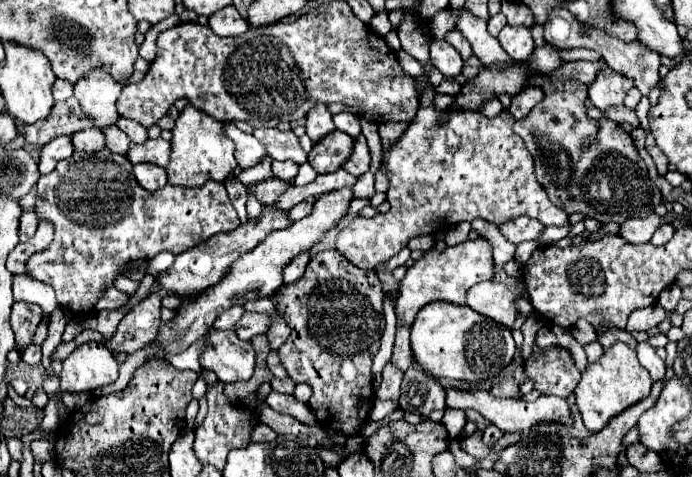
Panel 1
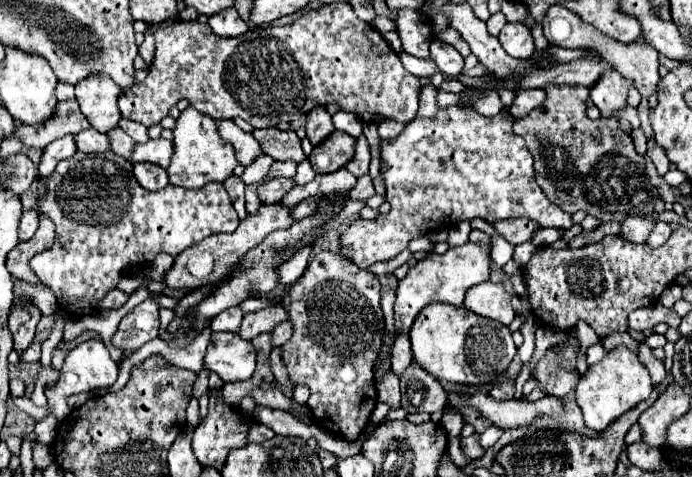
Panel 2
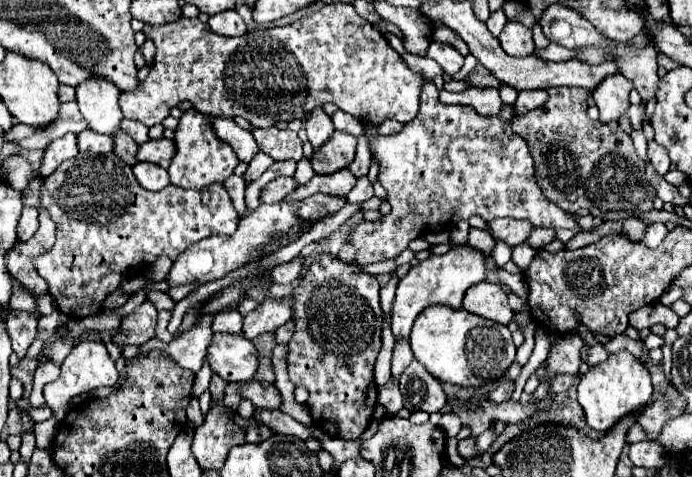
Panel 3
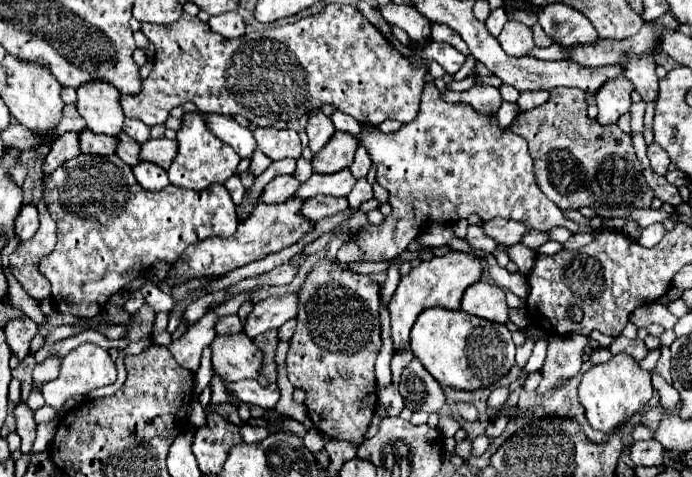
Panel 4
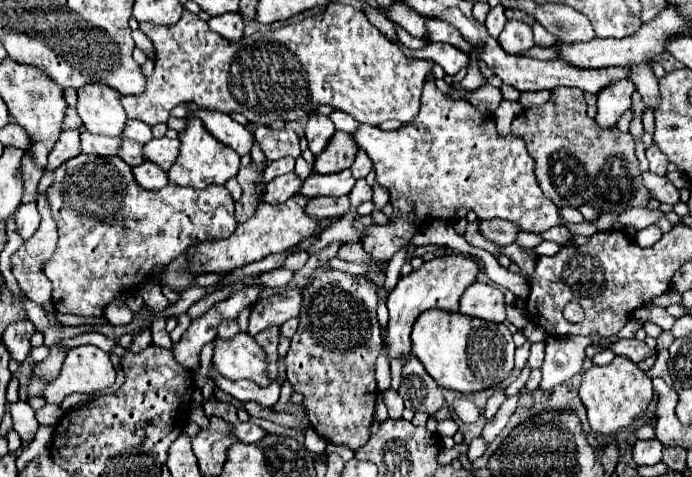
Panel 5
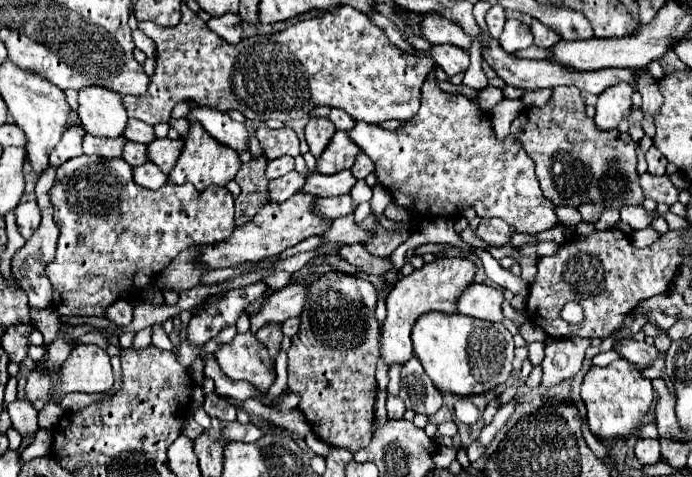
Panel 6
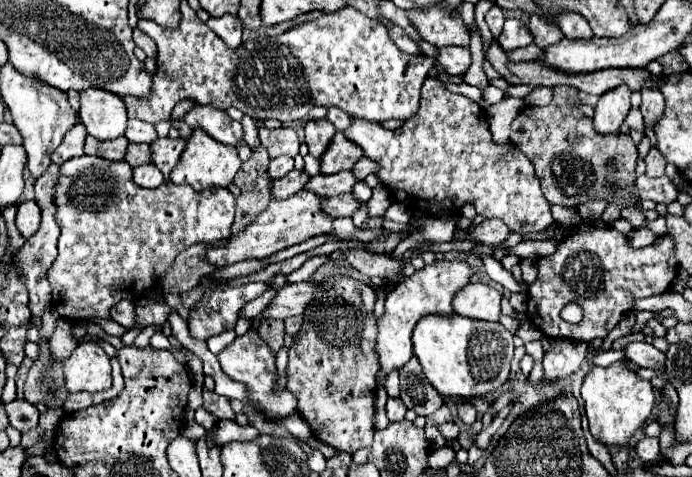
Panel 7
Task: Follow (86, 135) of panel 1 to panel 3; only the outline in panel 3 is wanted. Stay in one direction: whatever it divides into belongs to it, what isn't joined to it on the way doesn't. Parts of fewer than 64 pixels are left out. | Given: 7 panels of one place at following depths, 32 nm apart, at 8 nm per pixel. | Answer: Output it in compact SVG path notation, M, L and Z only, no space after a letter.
M90 128L78 134L78 150L84 154L106 154L112 152L112 138L92 132Z

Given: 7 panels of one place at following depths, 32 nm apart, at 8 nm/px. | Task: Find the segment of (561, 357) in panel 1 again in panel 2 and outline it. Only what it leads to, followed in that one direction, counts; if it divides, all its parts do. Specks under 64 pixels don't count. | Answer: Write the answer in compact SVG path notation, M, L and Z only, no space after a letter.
M552 348L548 350L546 358L542 358L534 370L532 370L532 378L538 382L538 388L542 388L547 395L550 396L566 396L570 390L576 388L580 374L576 370L568 370L564 368L558 360L558 350Z

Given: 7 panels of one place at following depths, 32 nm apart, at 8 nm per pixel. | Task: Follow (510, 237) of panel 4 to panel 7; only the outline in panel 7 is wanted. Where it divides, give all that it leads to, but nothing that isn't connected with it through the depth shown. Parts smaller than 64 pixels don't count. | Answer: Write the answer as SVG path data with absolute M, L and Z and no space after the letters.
M492 218L492 220L484 220L476 228L470 228L470 234L474 240L478 240L486 246L494 246L494 244L502 244L508 238L510 230L502 220Z

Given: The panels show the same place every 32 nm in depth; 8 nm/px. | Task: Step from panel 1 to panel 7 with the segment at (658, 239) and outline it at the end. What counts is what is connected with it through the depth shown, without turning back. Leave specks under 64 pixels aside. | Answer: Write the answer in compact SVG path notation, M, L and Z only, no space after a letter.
M648 228L632 230L632 232L628 234L628 242L630 242L634 248L644 248L644 246L652 244L656 238L658 238L658 236L656 236L652 230L648 230Z

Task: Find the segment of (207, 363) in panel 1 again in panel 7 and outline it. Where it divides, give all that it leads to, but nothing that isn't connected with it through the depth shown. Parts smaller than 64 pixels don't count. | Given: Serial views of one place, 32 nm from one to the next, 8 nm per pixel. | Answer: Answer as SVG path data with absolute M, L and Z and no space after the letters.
M250 328L243 336L236 336L234 342L230 346L226 346L220 354L218 354L218 362L224 370L226 376L230 376L236 382L246 384L250 398L262 408L266 410L268 420L272 420L272 416L288 416L296 410L296 396L288 390L274 390L278 374L276 374L276 364L274 364L274 356L268 348L268 344L264 344L264 340L258 336L258 332L254 328Z

